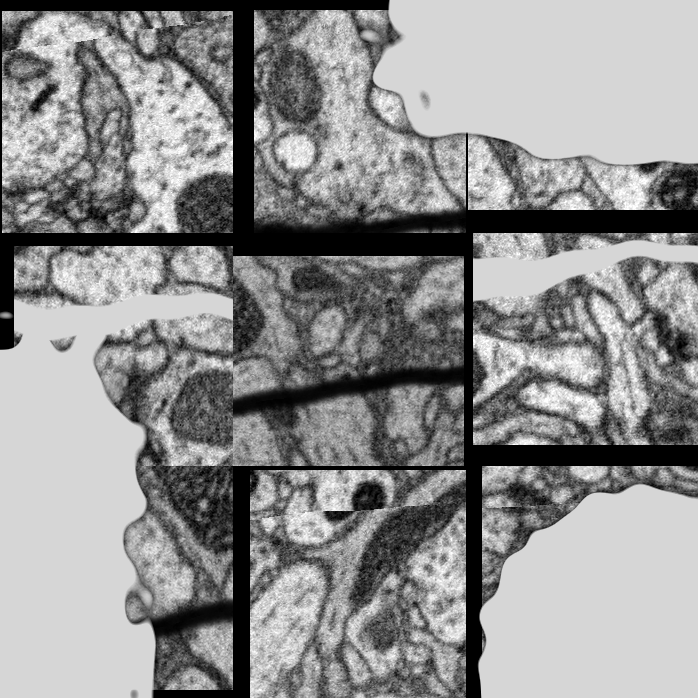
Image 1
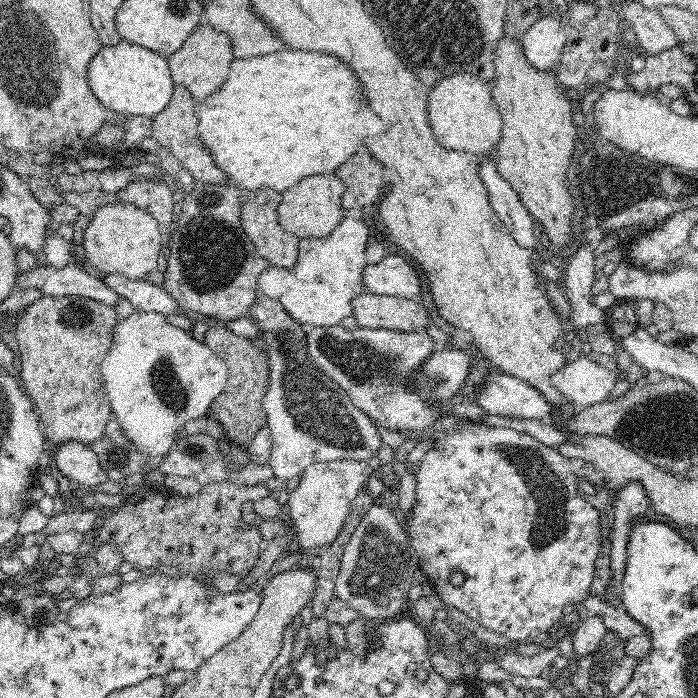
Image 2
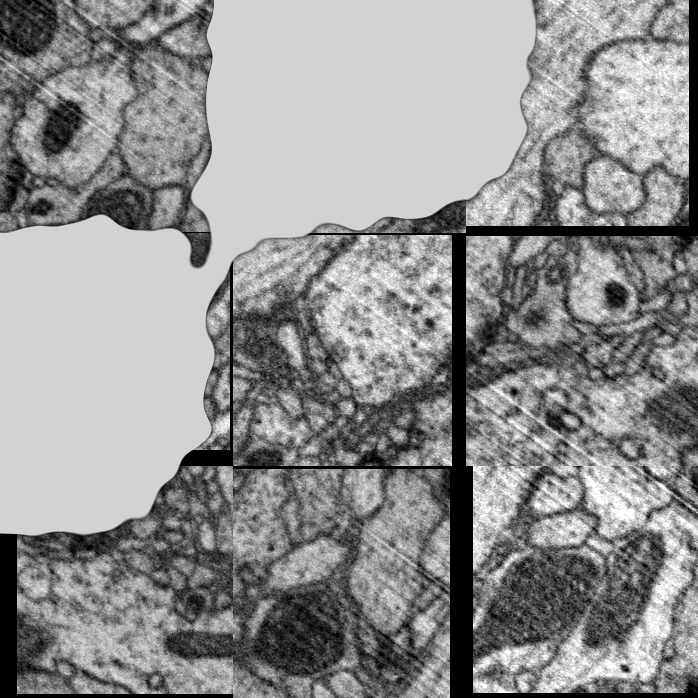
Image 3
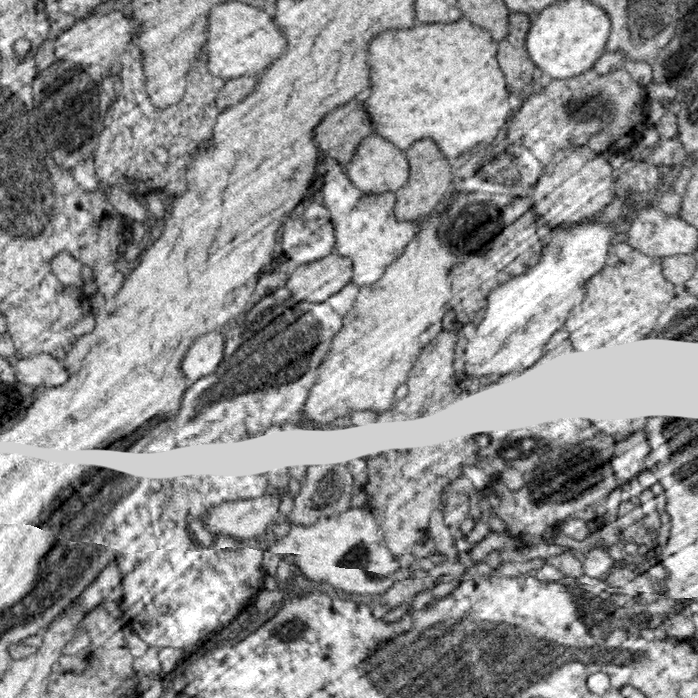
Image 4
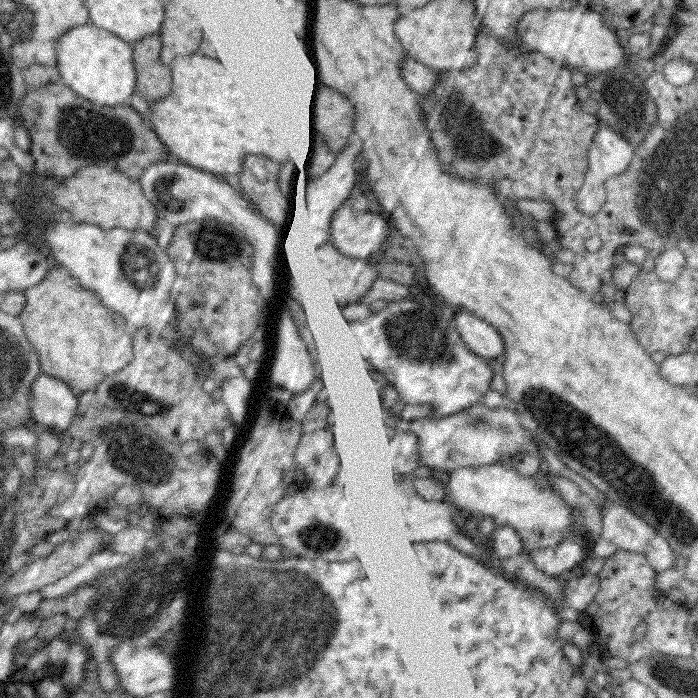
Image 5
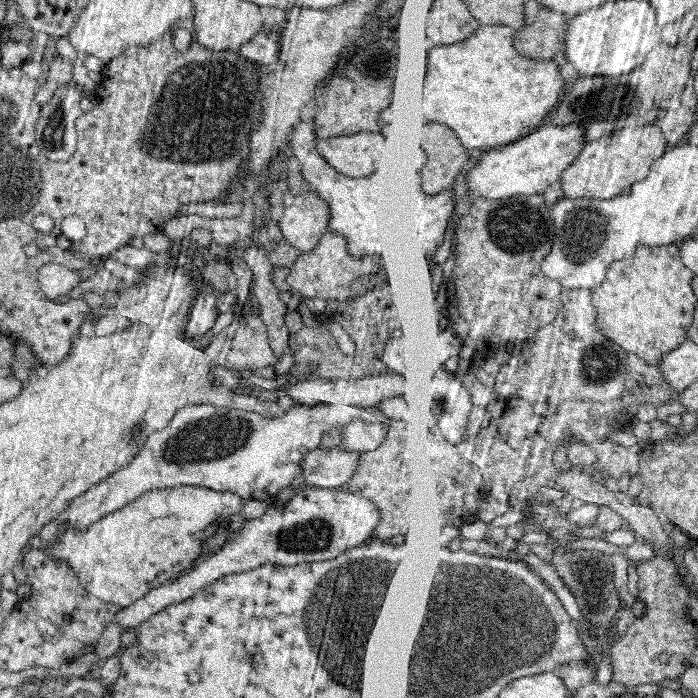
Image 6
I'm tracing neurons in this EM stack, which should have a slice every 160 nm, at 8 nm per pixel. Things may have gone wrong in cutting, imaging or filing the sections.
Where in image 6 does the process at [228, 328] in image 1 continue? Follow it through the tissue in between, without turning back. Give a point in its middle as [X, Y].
[331, 272]

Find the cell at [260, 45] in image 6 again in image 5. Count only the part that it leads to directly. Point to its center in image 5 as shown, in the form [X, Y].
[421, 80]

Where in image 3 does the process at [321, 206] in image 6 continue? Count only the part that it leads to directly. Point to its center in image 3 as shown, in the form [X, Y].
[553, 496]

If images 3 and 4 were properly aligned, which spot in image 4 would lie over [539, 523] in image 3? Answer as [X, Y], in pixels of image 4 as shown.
[284, 279]

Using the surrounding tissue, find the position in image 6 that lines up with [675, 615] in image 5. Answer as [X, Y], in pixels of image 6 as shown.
[23, 625]

